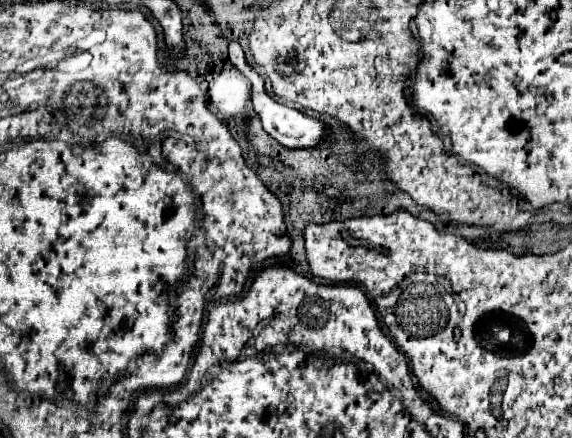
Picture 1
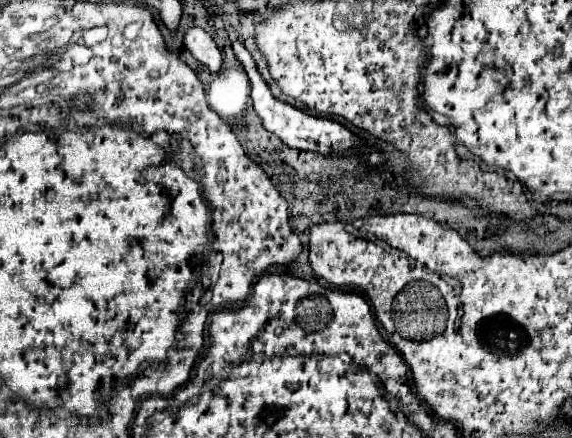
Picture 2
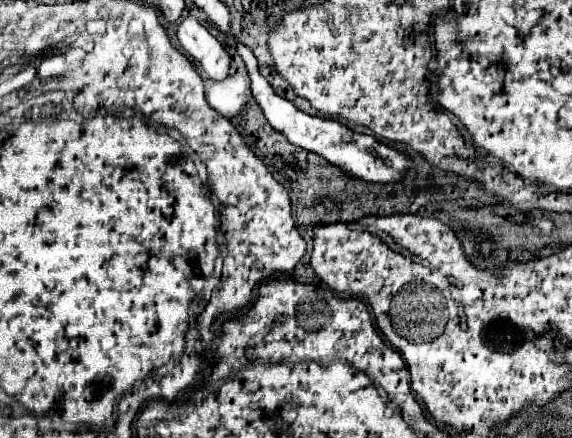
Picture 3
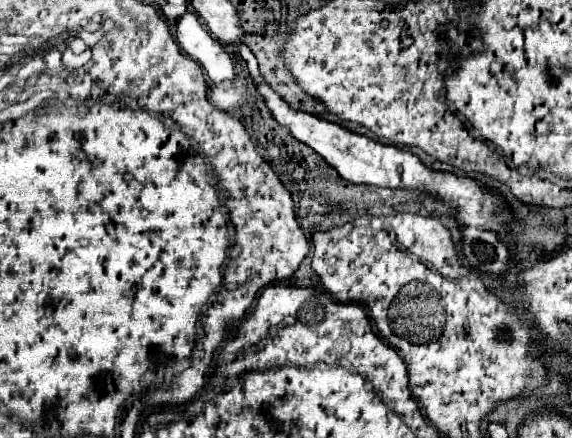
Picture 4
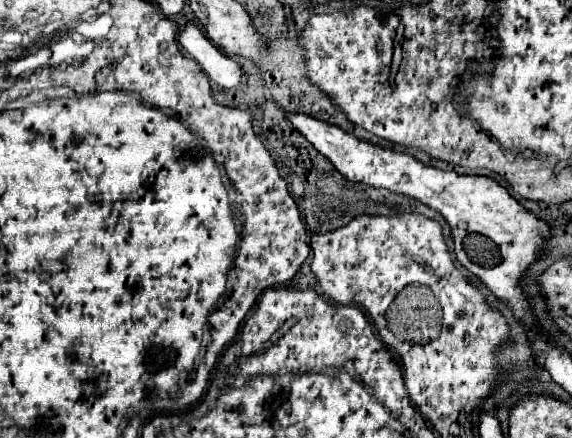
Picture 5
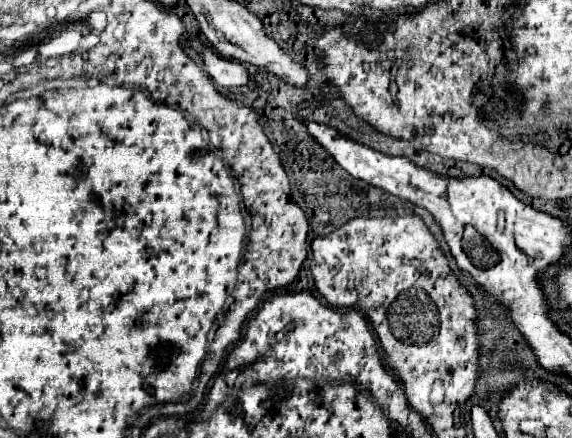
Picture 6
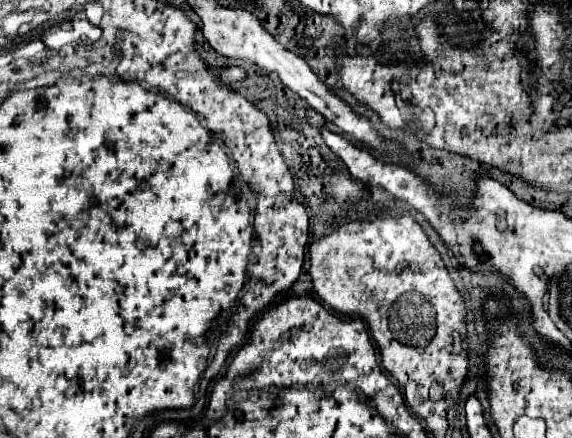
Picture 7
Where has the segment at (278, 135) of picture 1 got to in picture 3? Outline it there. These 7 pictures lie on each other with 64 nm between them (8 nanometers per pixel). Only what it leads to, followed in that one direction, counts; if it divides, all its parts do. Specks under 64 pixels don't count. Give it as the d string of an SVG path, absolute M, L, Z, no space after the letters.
M236 44L236 52L240 54L240 58L244 60L244 64L248 68L248 76L252 80L252 96L258 102L264 118L268 120L268 124L274 130L284 134L288 142L292 142L294 146L300 146L304 150L320 154L330 164L340 166L350 176L362 178L366 182L394 182L400 176L408 174L408 168L410 168L410 158L408 156L404 156L402 152L398 152L398 150L394 150L394 148L390 148L386 144L376 142L372 136L354 132L354 130L346 128L344 124L340 124L336 120L310 116L310 114L298 110L292 102L288 102L286 98L278 96L272 90L272 86L268 84L268 80L258 72L258 60L252 54L252 50L248 50L244 44Z

